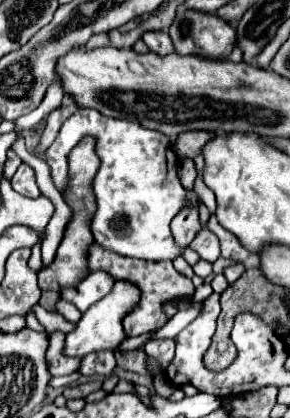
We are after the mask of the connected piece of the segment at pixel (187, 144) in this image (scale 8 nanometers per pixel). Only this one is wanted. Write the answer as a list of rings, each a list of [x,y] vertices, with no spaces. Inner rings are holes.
[[[205,130],[183,132],[175,140],[175,152],[177,152],[177,156],[195,158],[195,156],[199,156],[203,152],[205,144],[211,142],[211,138],[215,138],[215,134],[213,132],[205,132]]]

